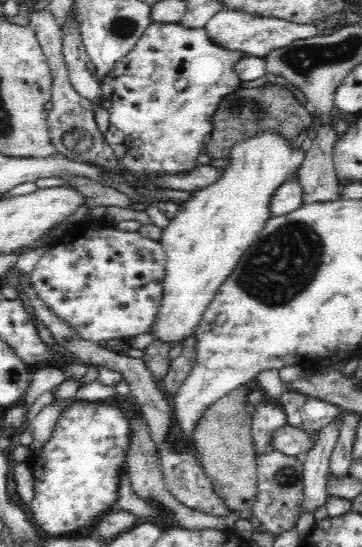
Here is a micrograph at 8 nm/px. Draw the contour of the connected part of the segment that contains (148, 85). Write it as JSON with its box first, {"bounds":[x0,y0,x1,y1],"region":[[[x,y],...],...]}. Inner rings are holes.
{"bounds":[100,21,246,190],"region":[[[151,21],[134,47],[102,75],[100,96],[110,101],[108,119],[124,135],[126,153],[121,164],[135,179],[134,188],[163,190],[158,188],[160,179],[188,175],[198,167],[198,155],[214,131],[211,121],[220,102],[242,88],[235,65],[246,56],[214,43],[205,27]],[[180,77],[188,81],[182,92],[174,87]]]}

